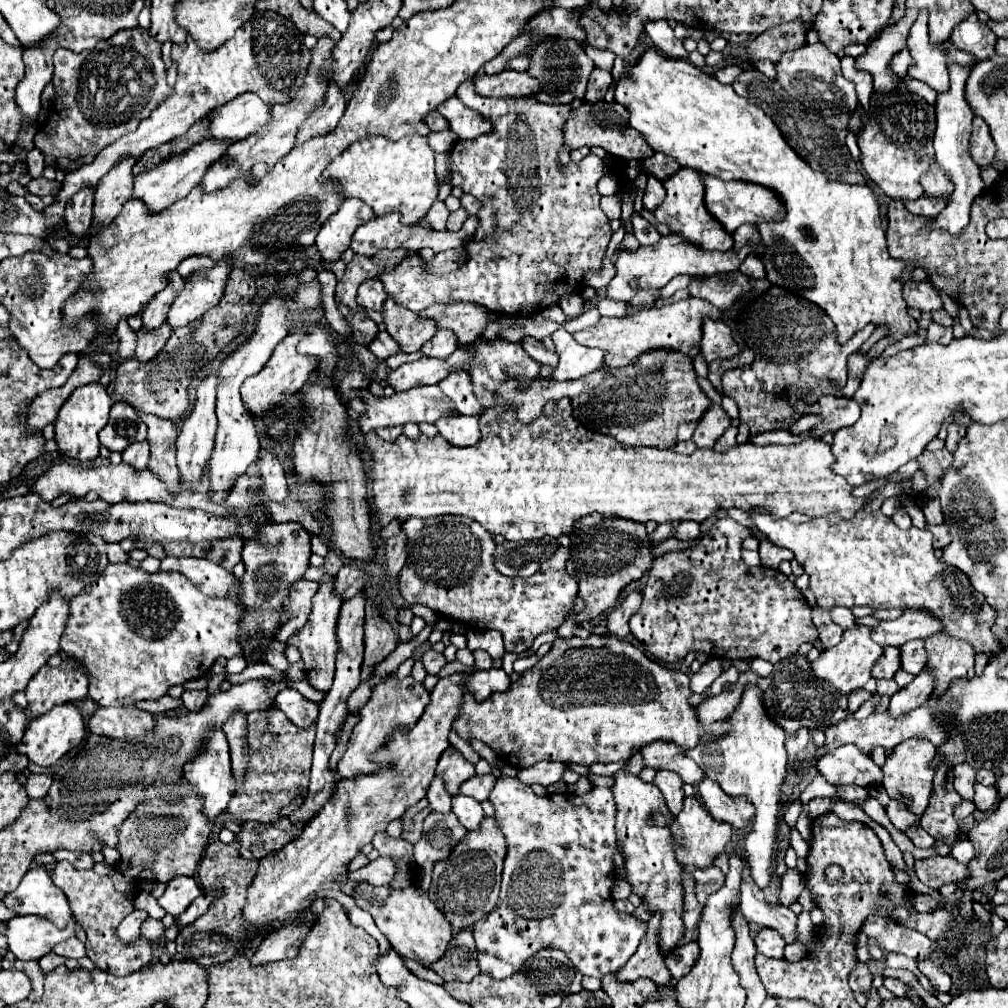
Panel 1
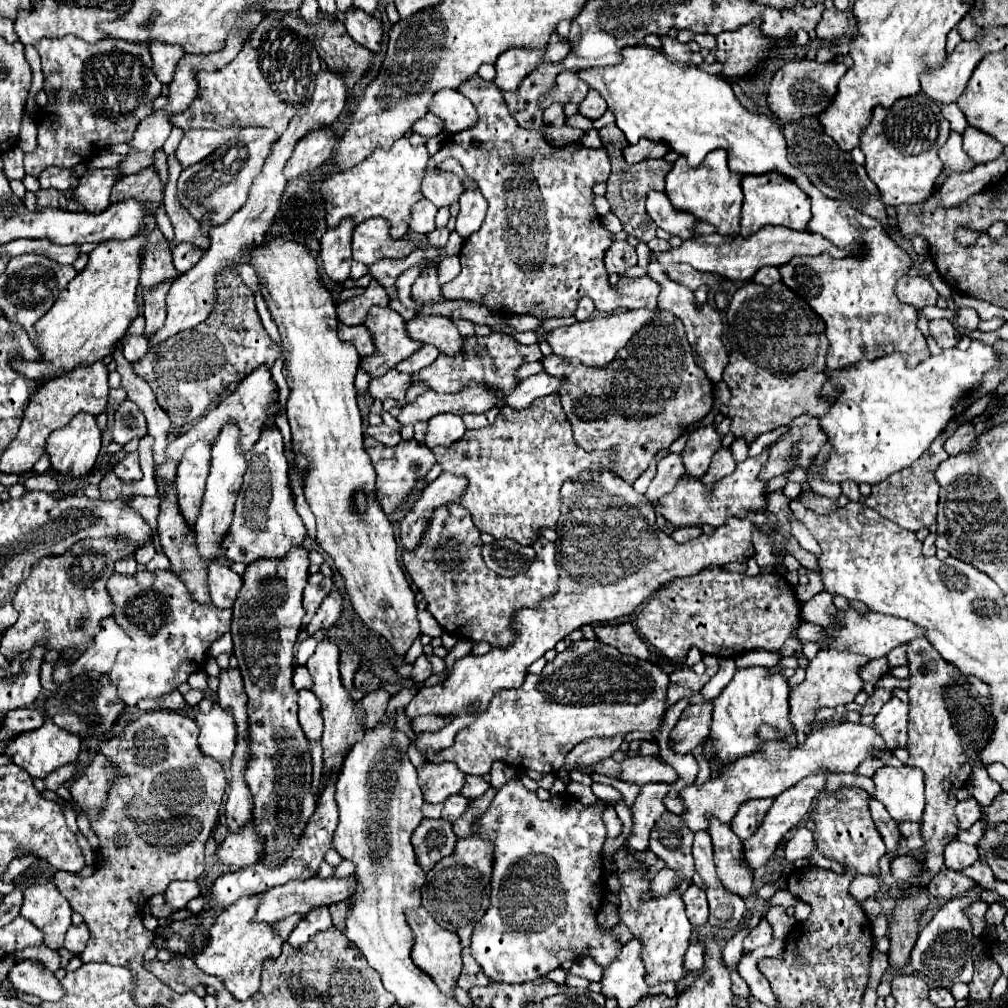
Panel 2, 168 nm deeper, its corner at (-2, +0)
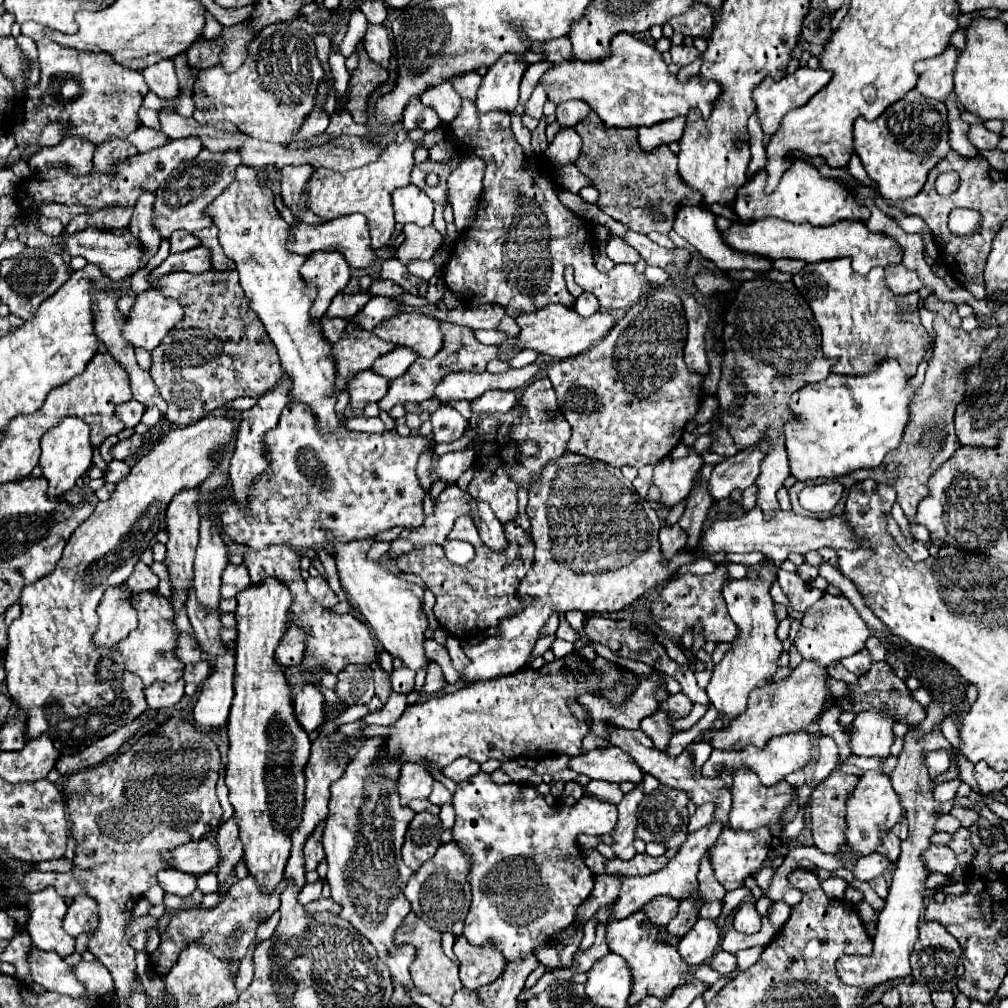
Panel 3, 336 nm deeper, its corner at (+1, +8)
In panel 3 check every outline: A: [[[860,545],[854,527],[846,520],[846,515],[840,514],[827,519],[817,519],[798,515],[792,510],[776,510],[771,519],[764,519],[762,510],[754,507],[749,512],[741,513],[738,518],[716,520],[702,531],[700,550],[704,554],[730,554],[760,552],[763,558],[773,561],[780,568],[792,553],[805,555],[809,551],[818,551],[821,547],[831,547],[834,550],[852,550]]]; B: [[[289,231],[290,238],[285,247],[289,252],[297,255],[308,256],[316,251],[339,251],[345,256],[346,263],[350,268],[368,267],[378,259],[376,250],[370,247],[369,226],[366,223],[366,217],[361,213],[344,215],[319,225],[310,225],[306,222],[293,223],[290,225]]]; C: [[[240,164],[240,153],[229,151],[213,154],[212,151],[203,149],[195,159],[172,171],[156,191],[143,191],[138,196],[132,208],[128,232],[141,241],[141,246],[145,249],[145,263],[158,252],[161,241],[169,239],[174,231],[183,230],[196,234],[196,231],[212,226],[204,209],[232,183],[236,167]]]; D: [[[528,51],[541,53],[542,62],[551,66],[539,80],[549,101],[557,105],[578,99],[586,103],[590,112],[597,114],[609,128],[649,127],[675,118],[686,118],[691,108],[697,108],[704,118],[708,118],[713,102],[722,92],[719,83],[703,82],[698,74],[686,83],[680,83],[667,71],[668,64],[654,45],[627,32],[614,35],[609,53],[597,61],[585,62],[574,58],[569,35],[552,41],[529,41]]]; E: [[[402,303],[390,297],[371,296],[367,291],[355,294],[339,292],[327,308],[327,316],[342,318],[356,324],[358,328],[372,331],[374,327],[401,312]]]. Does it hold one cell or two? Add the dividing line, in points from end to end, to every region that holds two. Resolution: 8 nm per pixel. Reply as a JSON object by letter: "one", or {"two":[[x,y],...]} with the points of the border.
{"A":"one","B":"one","C":{"two":[[154,192],[151,224],[162,239]]},"D":"one","E":{"two":[[372,296],[360,309],[348,320]]}}

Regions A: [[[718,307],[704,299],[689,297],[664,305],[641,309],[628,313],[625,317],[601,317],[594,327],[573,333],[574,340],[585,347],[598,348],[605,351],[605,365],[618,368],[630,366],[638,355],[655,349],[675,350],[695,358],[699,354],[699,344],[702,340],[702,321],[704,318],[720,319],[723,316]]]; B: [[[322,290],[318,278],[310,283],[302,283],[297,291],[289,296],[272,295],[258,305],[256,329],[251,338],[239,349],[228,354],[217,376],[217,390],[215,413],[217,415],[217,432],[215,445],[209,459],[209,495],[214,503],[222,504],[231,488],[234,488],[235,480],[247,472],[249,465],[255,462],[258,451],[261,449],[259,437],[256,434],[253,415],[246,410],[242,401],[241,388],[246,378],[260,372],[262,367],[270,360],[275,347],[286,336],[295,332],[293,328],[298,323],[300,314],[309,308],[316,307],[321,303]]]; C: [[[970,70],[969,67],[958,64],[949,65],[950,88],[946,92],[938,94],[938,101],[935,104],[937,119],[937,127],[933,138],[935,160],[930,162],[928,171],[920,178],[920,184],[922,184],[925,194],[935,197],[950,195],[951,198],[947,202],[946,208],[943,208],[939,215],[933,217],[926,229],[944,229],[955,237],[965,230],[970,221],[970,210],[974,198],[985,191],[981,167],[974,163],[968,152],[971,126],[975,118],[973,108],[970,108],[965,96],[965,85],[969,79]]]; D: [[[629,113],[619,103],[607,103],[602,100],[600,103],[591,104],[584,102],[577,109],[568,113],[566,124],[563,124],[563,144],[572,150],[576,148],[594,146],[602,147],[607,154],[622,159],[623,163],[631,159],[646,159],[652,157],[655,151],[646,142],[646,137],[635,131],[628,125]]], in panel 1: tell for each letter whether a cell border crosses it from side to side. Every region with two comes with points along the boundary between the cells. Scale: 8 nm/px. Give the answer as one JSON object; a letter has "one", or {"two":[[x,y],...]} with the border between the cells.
{"A":"one","B":"one","C":{"two":[[935,159],[953,185],[953,190],[950,194]]},"D":"one"}

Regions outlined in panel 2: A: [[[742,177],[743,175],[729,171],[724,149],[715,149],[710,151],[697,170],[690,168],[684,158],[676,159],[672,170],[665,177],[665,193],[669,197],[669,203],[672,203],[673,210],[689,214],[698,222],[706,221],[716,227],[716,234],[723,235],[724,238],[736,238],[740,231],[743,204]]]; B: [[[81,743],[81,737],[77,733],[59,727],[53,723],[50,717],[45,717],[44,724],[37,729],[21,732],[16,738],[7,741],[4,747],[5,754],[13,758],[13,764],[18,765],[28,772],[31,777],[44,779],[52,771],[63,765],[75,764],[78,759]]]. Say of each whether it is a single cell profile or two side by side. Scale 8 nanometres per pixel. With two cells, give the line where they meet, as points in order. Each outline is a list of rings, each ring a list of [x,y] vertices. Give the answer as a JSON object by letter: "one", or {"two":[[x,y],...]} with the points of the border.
{"A":"one","B":"one"}

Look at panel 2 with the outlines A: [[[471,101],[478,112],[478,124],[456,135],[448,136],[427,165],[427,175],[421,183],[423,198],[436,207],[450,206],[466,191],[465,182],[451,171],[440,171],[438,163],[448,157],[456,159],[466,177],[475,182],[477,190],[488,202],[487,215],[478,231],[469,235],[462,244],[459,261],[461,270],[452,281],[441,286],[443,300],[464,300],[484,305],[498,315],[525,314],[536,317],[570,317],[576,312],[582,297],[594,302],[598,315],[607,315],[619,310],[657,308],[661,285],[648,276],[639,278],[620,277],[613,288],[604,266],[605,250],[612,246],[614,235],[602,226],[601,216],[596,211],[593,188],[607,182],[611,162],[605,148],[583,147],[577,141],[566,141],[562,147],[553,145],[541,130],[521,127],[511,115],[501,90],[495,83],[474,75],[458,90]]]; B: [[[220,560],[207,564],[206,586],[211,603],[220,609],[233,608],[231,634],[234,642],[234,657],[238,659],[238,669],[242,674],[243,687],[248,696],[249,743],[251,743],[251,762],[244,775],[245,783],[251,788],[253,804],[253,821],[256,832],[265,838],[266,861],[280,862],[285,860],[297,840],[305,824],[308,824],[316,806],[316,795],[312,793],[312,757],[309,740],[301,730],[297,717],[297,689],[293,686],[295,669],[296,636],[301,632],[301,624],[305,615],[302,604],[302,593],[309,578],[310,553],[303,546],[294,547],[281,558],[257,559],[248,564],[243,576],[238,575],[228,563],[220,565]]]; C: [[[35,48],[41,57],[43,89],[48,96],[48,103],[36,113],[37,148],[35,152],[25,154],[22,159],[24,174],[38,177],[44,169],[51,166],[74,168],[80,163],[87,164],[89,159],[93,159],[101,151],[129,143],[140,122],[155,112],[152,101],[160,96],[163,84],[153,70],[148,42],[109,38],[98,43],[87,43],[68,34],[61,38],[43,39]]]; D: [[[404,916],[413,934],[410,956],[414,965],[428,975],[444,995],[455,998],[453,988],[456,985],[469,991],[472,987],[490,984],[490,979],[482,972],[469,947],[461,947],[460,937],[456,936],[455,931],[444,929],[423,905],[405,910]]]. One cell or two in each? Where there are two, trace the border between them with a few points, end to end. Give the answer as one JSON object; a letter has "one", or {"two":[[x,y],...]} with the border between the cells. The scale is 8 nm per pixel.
{"A":"one","B":{"two":[[243,576],[242,584],[237,592],[233,607]]},"C":"one","D":{"two":[[462,947],[460,951],[462,964],[455,981],[457,984]]}}

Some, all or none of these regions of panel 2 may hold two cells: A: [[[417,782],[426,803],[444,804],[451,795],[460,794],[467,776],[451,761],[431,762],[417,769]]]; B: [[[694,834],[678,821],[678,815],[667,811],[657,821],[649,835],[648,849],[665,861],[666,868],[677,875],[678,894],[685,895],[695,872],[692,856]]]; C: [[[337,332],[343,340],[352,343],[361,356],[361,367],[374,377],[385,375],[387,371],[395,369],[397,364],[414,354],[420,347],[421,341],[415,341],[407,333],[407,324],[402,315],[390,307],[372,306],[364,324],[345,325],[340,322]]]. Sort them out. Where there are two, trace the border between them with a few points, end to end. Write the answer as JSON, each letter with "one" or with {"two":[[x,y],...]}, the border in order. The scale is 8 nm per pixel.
{"A":"one","B":"one","C":{"two":[[362,324],[373,337],[374,350],[361,358]]}}

